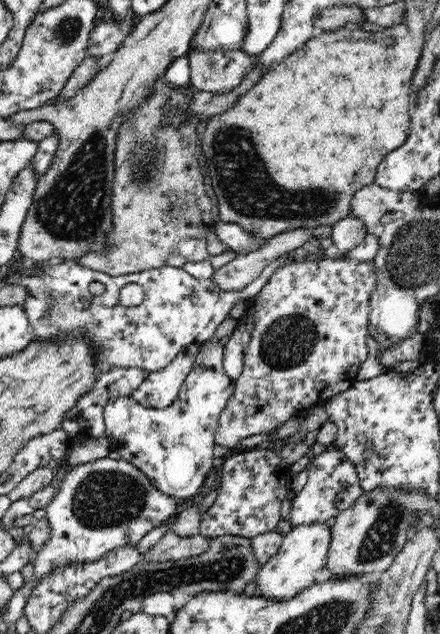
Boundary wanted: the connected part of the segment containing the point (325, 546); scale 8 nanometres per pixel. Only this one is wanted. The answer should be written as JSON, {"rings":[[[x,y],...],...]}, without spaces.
{"rings":[[[331,523],[298,525],[282,537],[279,551],[259,568],[253,582],[257,596],[277,602],[294,598],[301,590],[315,584],[325,568],[325,561],[331,541]]]}

